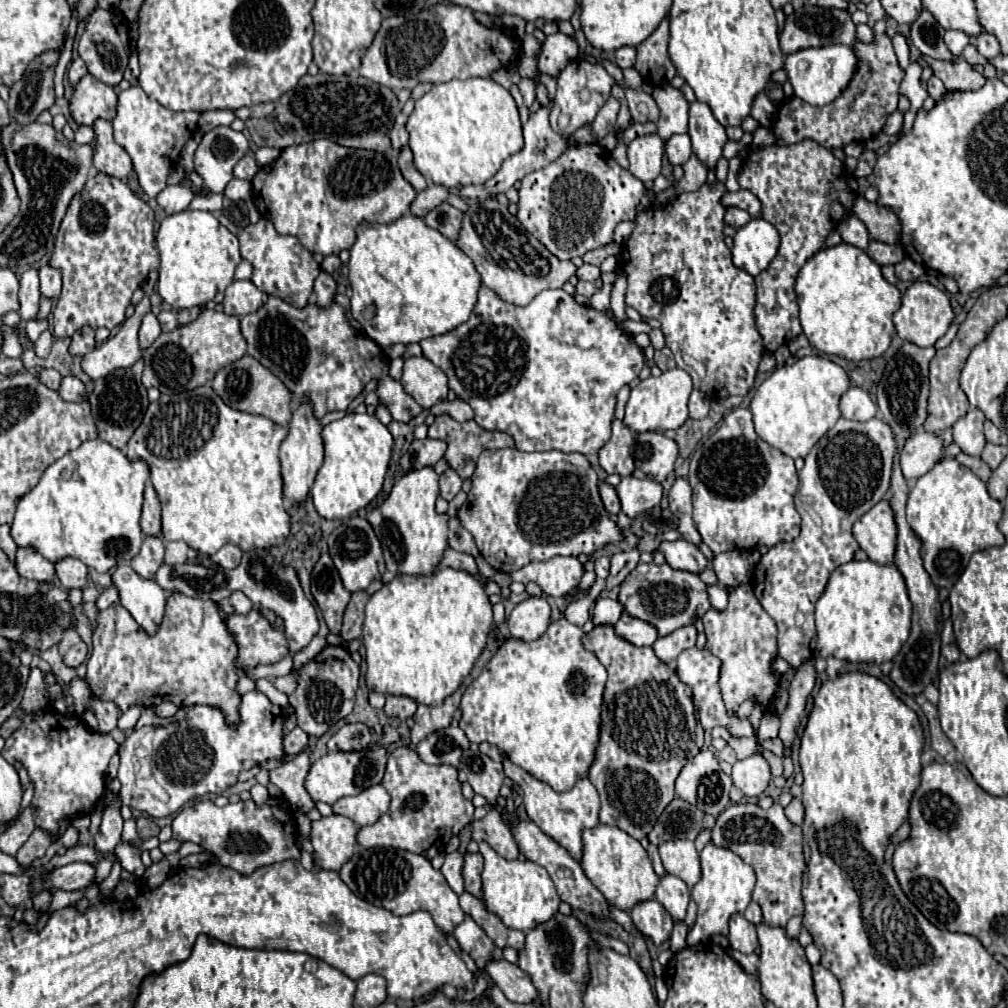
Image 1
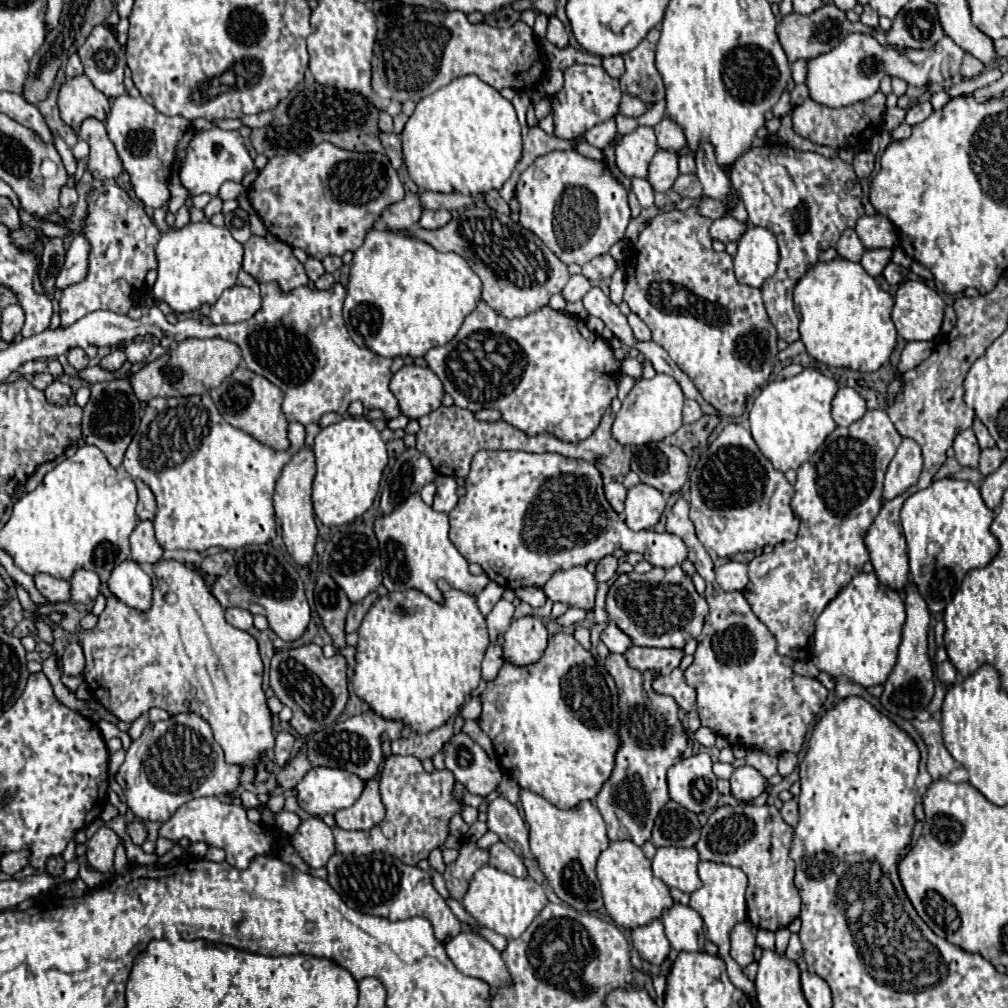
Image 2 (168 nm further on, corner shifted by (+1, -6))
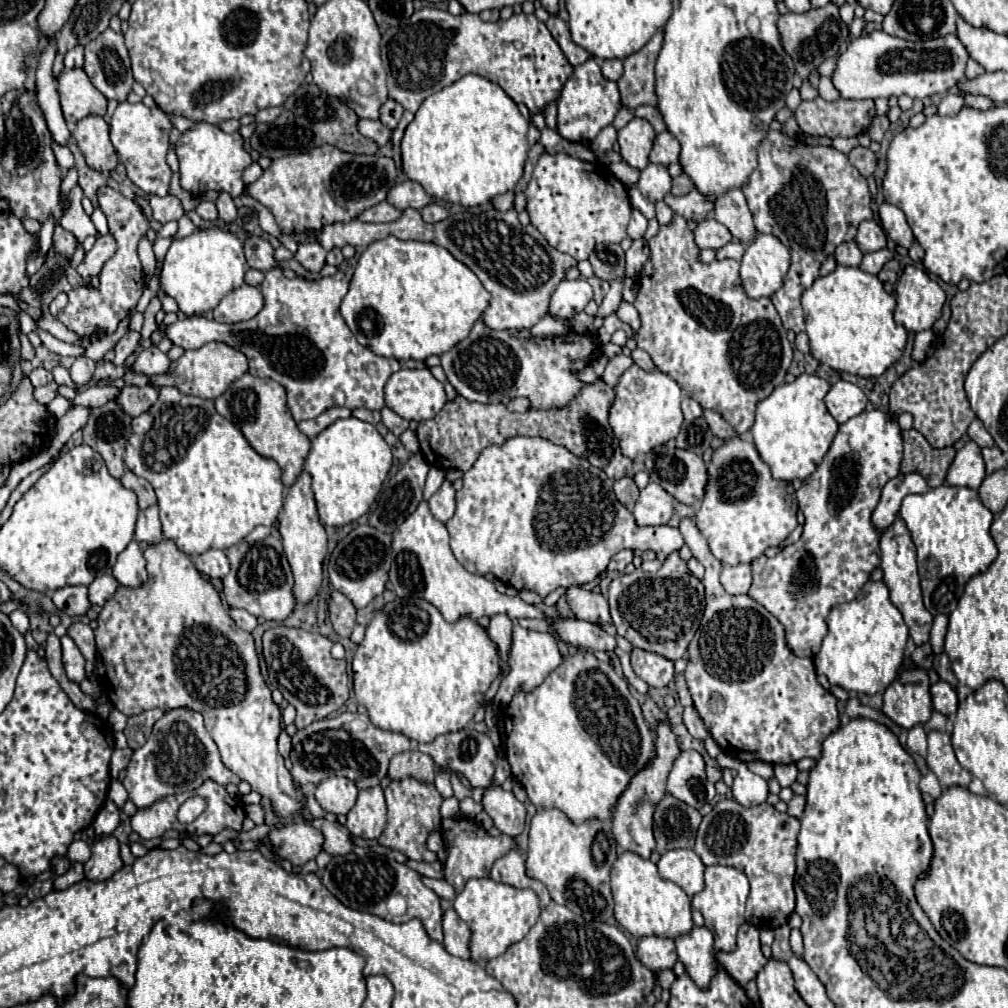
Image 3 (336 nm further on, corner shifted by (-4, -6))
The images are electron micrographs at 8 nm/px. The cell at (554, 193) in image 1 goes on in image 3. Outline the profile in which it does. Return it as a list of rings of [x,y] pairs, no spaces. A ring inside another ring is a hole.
[[[545,152],[525,188],[525,198],[531,224],[555,250],[575,260],[587,260],[597,244],[619,244],[627,236],[629,194],[605,164],[585,162],[565,152]]]

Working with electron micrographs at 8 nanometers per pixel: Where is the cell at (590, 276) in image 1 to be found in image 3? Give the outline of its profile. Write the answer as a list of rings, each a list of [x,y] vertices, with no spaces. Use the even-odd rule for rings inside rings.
[[[585,278],[565,280],[563,284],[559,284],[559,288],[551,298],[549,314],[553,314],[555,318],[569,320],[577,312],[581,312],[591,298],[593,298],[593,288]]]

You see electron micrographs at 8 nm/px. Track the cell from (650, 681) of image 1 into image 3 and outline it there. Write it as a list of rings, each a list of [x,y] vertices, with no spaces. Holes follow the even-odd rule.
[[[663,720],[657,722],[655,734],[657,734],[657,740],[655,740],[655,756],[631,778],[627,790],[617,798],[615,808],[613,808],[613,816],[611,816],[613,834],[615,834],[617,844],[623,850],[635,852],[635,854],[639,854],[643,858],[649,858],[651,850],[655,848],[655,838],[653,838],[653,808],[665,796],[667,776],[671,772],[673,762],[681,754],[681,744],[679,744],[677,736],[673,734],[671,726],[667,722],[663,722]]]

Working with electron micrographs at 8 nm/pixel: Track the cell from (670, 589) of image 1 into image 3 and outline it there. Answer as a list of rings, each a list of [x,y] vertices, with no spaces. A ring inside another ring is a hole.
[[[673,552],[665,564],[655,572],[635,570],[633,574],[619,576],[609,586],[611,620],[617,626],[617,634],[627,638],[633,646],[679,660],[687,654],[705,610],[705,588],[691,574],[687,562]]]

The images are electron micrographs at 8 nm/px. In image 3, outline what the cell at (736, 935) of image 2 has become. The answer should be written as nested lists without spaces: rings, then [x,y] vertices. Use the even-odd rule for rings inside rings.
[[[747,922],[741,924],[737,934],[737,948],[731,952],[717,952],[717,960],[727,968],[739,986],[745,986],[767,962],[759,948],[759,930]]]

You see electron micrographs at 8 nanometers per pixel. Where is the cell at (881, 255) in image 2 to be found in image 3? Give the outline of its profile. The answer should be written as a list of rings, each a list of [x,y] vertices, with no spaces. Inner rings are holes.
[[[883,248],[883,250],[877,250],[877,252],[869,252],[863,256],[863,262],[861,262],[861,268],[869,274],[879,274],[881,268],[885,266],[885,262],[889,262],[893,258],[891,250]]]

